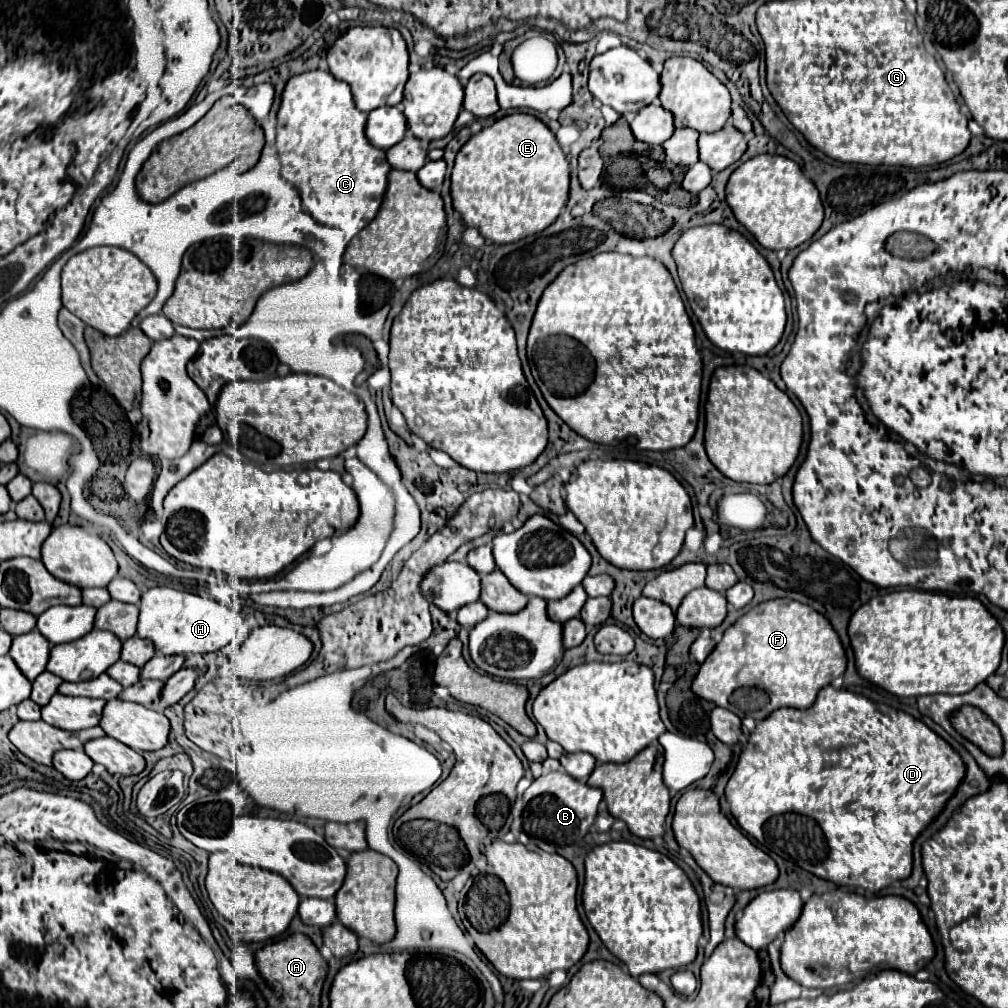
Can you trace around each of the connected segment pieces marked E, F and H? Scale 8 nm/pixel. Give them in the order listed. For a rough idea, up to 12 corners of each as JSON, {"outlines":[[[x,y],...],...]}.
{"outlines":[[[513,113],[457,153],[467,227],[515,243],[551,225],[569,163],[545,123]],[[771,599],[723,633],[697,697],[759,723],[811,707],[845,649],[821,613]],[[171,587],[141,595],[137,635],[163,655],[243,643],[237,611]]]}

